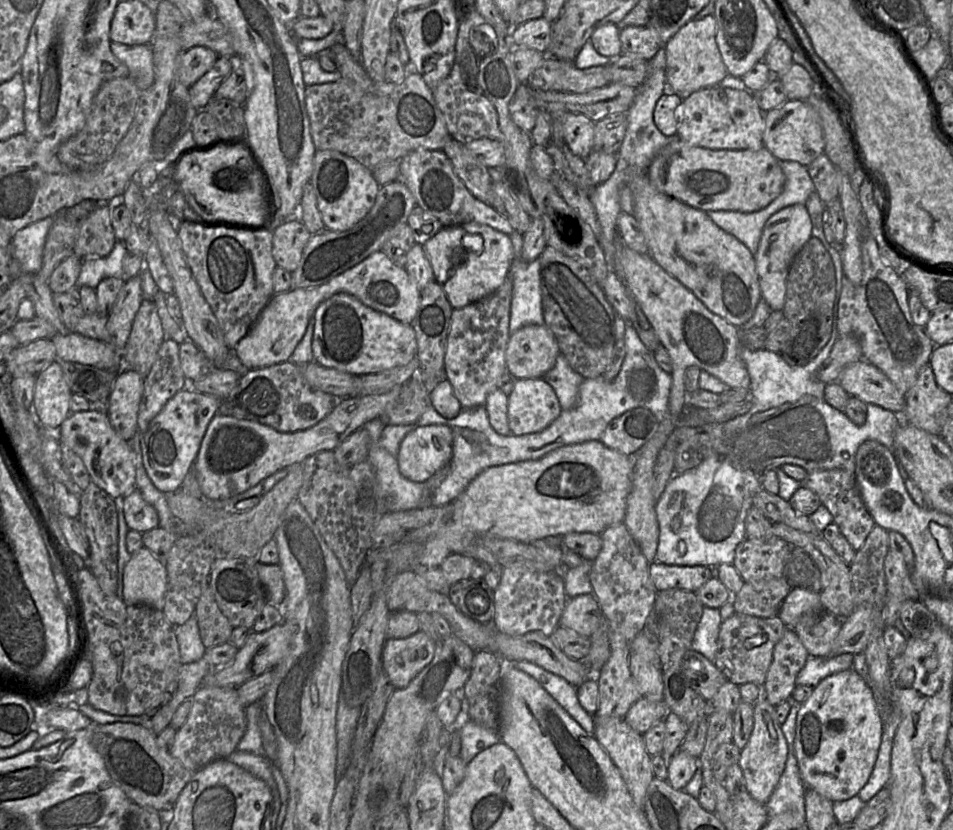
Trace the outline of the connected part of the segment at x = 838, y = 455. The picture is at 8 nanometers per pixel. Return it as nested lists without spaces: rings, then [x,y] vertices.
[[[832,322],[832,333],[827,344],[804,366],[791,367],[780,353],[765,350],[750,350],[740,345],[739,355],[750,378],[752,406],[748,412],[722,423],[724,439],[696,468],[681,475],[674,475],[666,484],[656,502],[656,517],[659,525],[659,542],[656,562],[679,566],[707,566],[716,568],[720,564],[733,564],[736,547],[746,538],[745,519],[753,496],[761,489],[765,474],[774,469],[778,478],[777,495],[788,501],[801,485],[782,469],[784,464],[800,466],[806,472],[815,470],[845,469],[855,472],[855,454],[867,440],[874,440],[894,454],[894,460],[903,480],[908,475],[894,452],[894,438],[901,424],[900,415],[875,404],[867,404],[867,416],[863,425],[854,424],[844,412],[832,407],[824,399],[826,384],[816,378],[816,371],[829,357],[839,337],[836,322]]]

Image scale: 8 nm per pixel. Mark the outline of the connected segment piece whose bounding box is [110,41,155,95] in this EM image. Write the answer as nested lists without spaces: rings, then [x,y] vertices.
[[[111,41],[113,55],[128,68],[128,76],[141,92],[152,86],[155,80],[153,50],[150,44],[128,46]]]

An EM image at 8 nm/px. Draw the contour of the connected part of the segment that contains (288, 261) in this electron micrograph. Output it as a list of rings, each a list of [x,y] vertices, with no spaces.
[[[299,218],[278,222],[273,229],[272,255],[278,267],[292,273],[312,234]]]

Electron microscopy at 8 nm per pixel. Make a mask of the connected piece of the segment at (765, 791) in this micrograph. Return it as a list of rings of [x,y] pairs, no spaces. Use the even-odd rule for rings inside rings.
[[[761,687],[761,698],[754,703],[753,730],[748,743],[740,751],[739,766],[742,769],[745,779],[746,791],[754,800],[762,804],[766,804],[770,799],[770,796],[773,793],[784,770],[788,754],[787,742],[781,730],[781,725],[776,721],[774,710],[775,707],[768,702],[764,695],[762,695]]]

